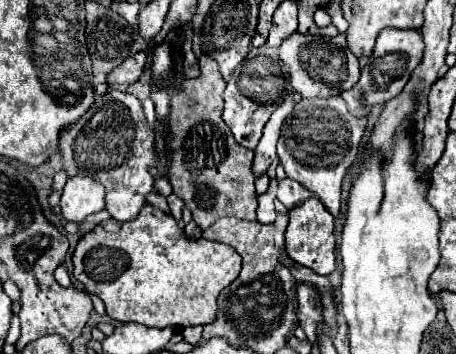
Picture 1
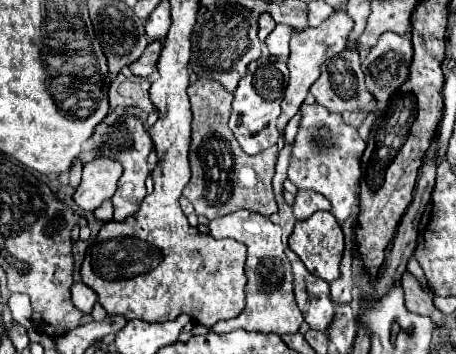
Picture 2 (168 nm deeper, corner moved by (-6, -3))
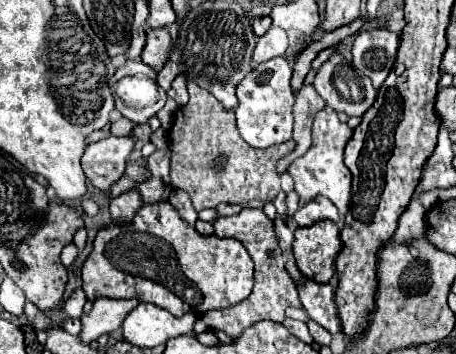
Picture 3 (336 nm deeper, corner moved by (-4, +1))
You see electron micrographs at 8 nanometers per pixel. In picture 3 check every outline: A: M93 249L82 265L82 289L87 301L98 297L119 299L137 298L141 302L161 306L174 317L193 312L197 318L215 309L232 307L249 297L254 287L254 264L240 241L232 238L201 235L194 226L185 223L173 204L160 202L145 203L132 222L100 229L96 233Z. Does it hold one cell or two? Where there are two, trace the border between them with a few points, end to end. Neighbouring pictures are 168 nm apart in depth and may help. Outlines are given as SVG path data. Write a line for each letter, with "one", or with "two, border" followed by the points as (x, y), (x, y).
A: one

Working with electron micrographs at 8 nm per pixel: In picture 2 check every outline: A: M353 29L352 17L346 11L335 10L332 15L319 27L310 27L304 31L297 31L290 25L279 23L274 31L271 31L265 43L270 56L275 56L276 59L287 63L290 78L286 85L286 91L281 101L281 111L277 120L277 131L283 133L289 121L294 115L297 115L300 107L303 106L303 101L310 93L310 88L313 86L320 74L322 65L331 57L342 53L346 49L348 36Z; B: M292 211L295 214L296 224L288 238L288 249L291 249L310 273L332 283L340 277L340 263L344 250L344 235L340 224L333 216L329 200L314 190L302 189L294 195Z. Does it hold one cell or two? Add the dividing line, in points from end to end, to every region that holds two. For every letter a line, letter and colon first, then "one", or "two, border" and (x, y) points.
A: two, border (295, 30), (289, 40), (289, 53), (286, 62)
B: two, border (330, 211), (318, 210), (298, 220)

